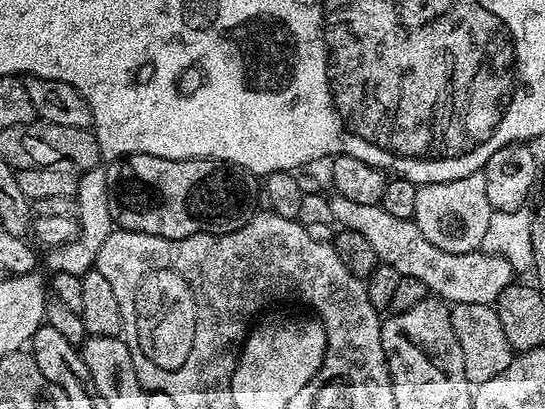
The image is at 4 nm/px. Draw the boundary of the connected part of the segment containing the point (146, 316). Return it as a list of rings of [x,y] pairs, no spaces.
[[[153,269],[143,279],[135,295],[135,315],[139,347],[155,367],[178,369],[187,363],[195,343],[197,308],[189,283],[174,269]]]

